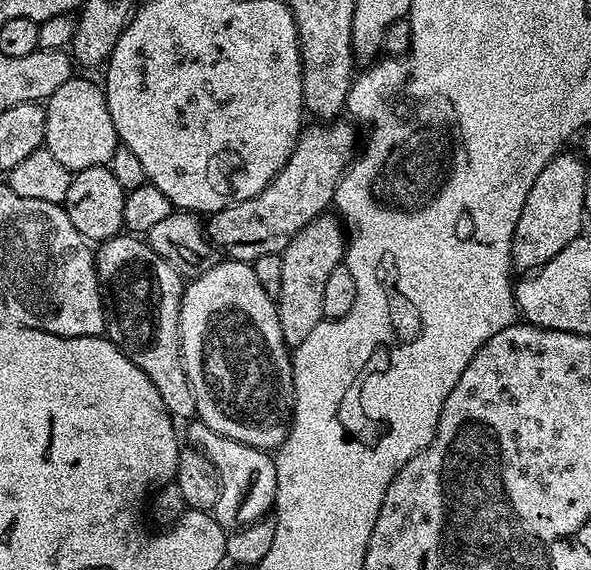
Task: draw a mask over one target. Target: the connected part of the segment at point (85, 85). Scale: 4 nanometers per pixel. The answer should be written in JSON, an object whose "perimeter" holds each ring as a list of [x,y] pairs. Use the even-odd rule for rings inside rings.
{"perimeter":[[[73,77],[46,100],[44,147],[72,173],[88,167],[103,167],[112,160],[118,146],[114,121],[99,82]]]}

